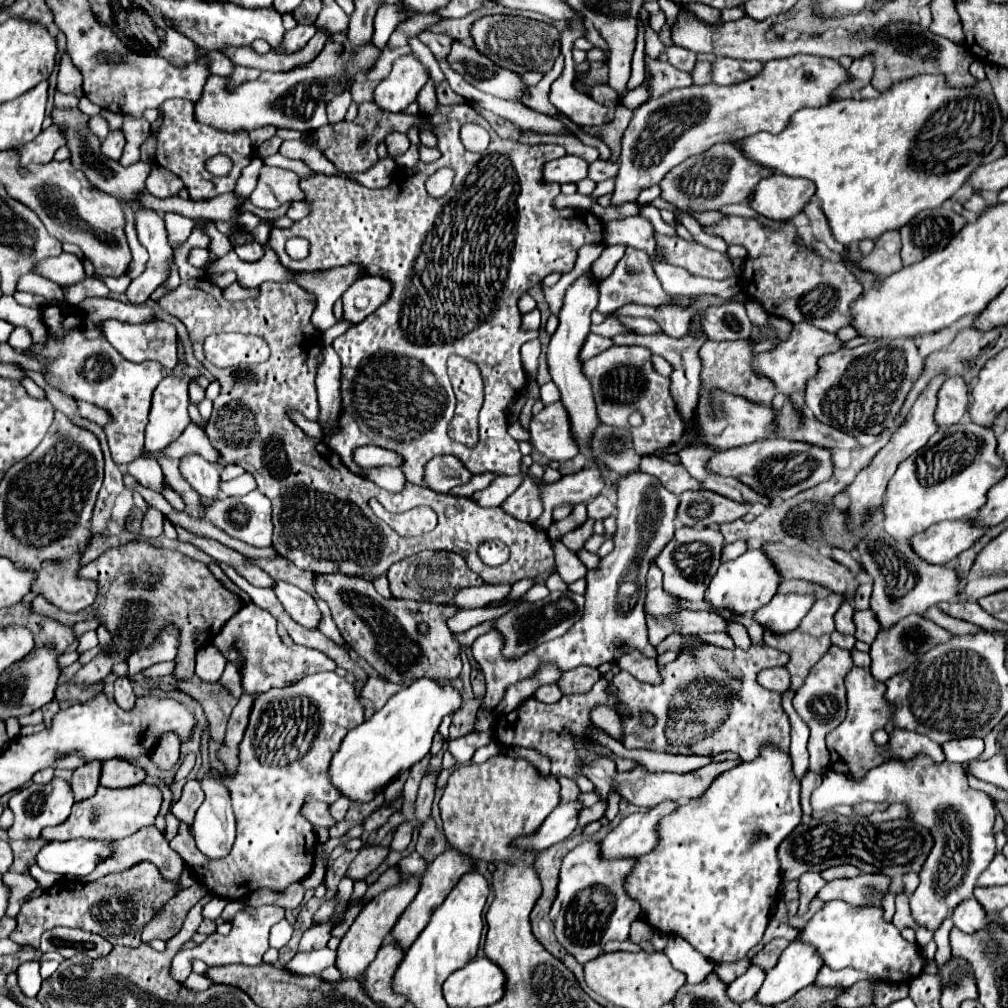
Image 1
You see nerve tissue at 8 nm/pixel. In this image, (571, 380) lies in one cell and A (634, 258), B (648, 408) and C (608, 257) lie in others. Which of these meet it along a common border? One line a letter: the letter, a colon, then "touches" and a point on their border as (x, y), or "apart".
A: touches (598, 297)
B: touches (592, 392)
C: touches (593, 277)

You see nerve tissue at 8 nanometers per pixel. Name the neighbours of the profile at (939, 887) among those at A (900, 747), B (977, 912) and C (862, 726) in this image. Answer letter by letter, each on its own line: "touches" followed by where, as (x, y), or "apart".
A: touches (918, 756)
B: touches (958, 904)
C: touches (865, 775)

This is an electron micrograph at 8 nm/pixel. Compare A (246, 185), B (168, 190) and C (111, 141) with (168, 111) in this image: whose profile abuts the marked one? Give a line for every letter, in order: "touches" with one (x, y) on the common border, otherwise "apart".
A: touches (241, 172)
B: touches (171, 172)
C: apart

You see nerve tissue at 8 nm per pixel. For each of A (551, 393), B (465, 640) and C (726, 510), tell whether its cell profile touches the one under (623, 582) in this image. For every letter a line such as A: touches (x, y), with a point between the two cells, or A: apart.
A: apart
B: touches (481, 634)
C: touches (676, 511)

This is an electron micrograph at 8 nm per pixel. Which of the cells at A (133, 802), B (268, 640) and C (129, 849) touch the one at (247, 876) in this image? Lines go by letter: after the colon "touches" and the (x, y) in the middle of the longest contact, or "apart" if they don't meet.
A: apart
B: touches (283, 686)
C: touches (177, 852)

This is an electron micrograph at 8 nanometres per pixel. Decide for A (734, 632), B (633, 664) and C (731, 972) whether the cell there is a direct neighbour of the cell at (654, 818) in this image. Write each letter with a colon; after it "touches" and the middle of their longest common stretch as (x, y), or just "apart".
A: apart
B: apart
C: apart

